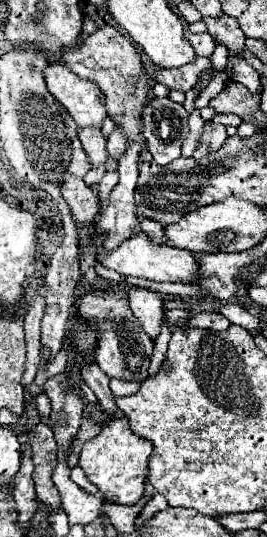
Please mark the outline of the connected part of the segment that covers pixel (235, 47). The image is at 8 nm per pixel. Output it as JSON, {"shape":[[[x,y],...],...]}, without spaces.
{"shape":[[[221,16],[221,18],[213,18],[213,20],[205,20],[207,24],[207,32],[221,44],[227,46],[229,50],[229,58],[239,58],[243,60],[243,52],[245,48],[245,34],[241,32],[239,24],[229,18],[229,16]]]}

